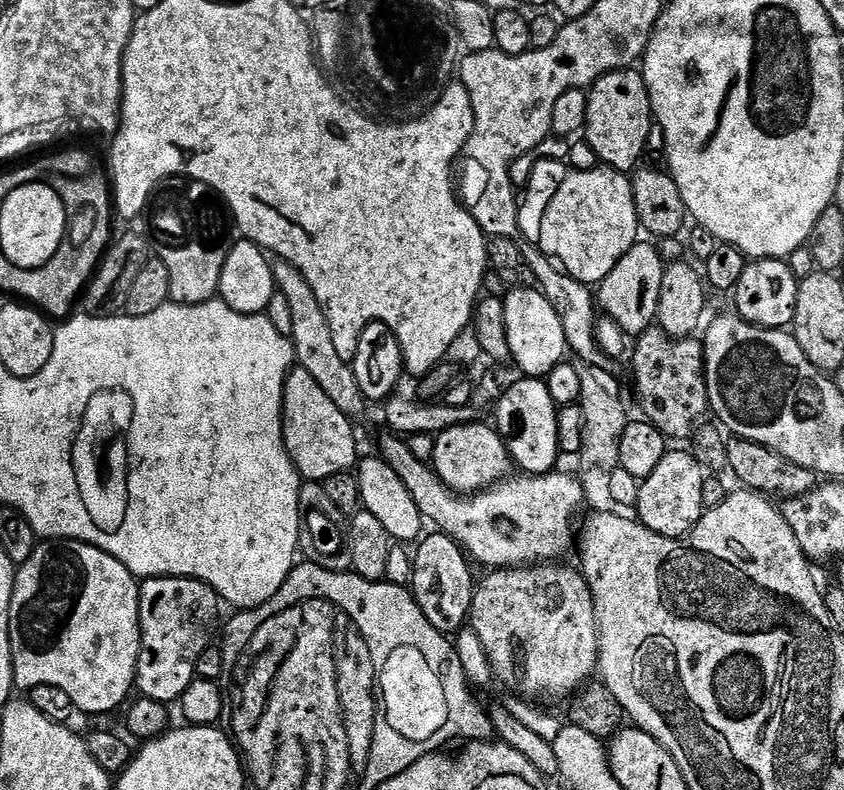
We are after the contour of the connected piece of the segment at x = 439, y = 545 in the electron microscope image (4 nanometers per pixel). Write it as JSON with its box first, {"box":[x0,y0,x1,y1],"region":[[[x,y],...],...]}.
{"box":[411,532,476,636],"region":[[[441,532],[428,536],[419,543],[422,570],[412,578],[411,595],[428,624],[434,626],[441,635],[450,636],[469,619],[476,582],[472,580],[469,561],[463,549],[454,539]]]}

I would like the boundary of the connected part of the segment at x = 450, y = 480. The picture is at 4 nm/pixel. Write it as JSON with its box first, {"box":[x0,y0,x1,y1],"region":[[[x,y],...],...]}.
{"box":[430,423,509,494],"region":[[[480,423],[459,424],[453,428],[447,428],[445,432],[435,437],[436,445],[432,448],[430,467],[441,483],[454,492],[475,494],[492,487],[509,475],[509,455],[496,429]]]}

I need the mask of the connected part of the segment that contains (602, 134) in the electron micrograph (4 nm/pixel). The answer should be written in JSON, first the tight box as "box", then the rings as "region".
{"box":[584,70,642,170],"region":[[[617,70],[599,76],[587,89],[588,105],[584,108],[584,136],[588,139],[593,154],[600,159],[597,161],[616,170],[620,170],[623,164],[630,163],[632,155],[636,152],[635,146],[628,144],[628,139],[636,132],[636,119],[640,116],[640,100],[642,104],[641,73],[624,71]]]}

